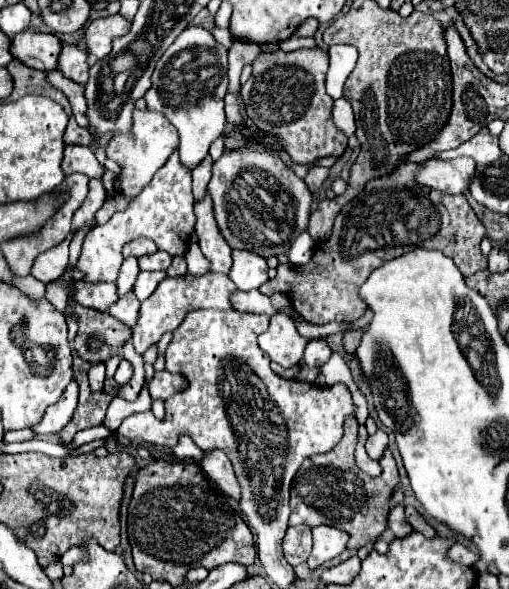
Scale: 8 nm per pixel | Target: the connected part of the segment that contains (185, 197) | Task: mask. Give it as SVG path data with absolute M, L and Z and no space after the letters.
M174 152L168 162L156 172L154 180L136 196L130 206L122 212L116 212L106 224L94 226L82 244L82 254L76 268L84 274L84 282L116 282L122 266L122 248L124 244L146 236L156 242L156 246L172 256L182 256L194 232L194 198L192 198L192 178L190 172L180 164L178 152Z

